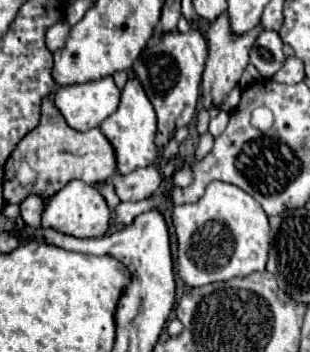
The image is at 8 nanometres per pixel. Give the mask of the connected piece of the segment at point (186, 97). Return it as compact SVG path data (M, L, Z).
M190 29L188 33L180 33L180 31L156 33L146 43L140 57L134 61L132 71L138 77L140 85L144 87L158 117L158 133L156 133L158 147L164 147L168 139L174 135L174 131L178 127L188 125L188 121L194 117L200 99L200 81L202 81L206 55L208 51L204 37L200 35L200 31Z

